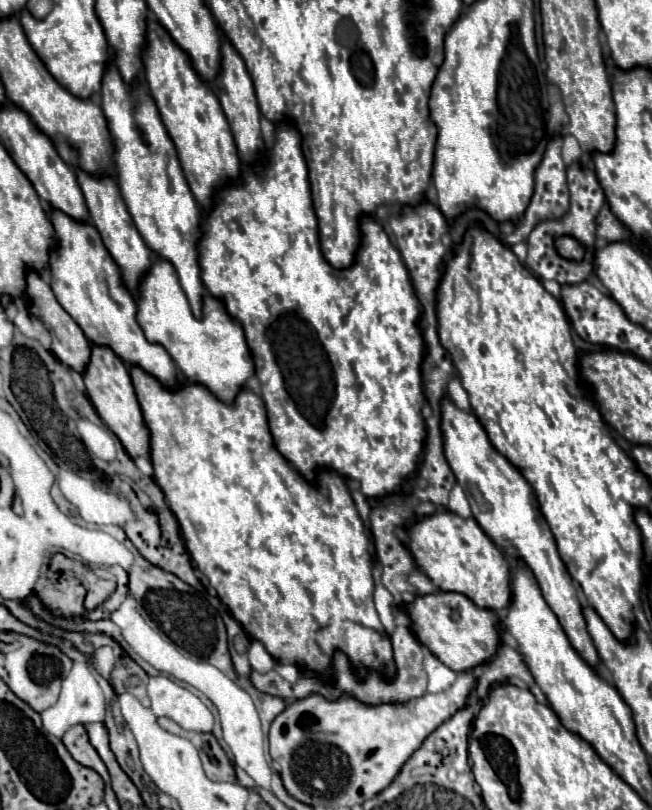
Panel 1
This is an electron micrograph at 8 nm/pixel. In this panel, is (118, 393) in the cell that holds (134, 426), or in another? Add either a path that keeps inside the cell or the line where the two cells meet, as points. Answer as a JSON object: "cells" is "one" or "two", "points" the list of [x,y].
{"cells":"one","points":[[130,422],[126,401]]}

